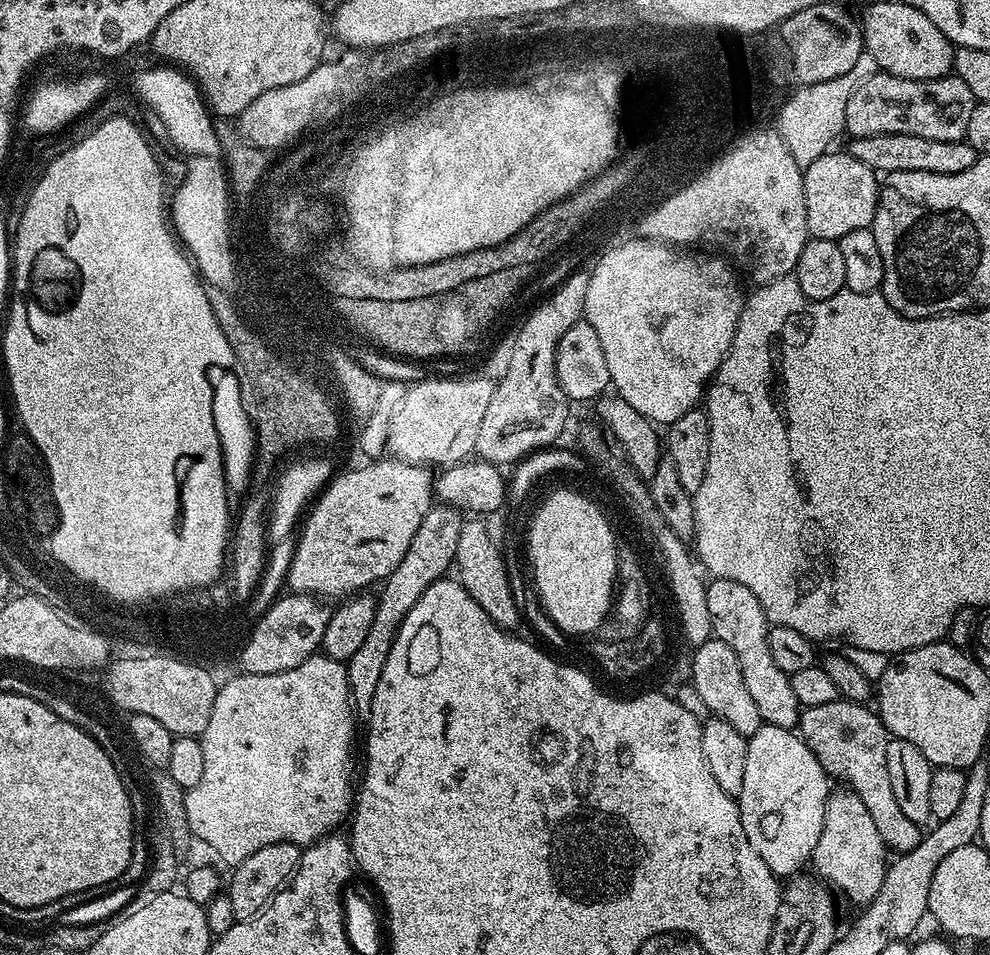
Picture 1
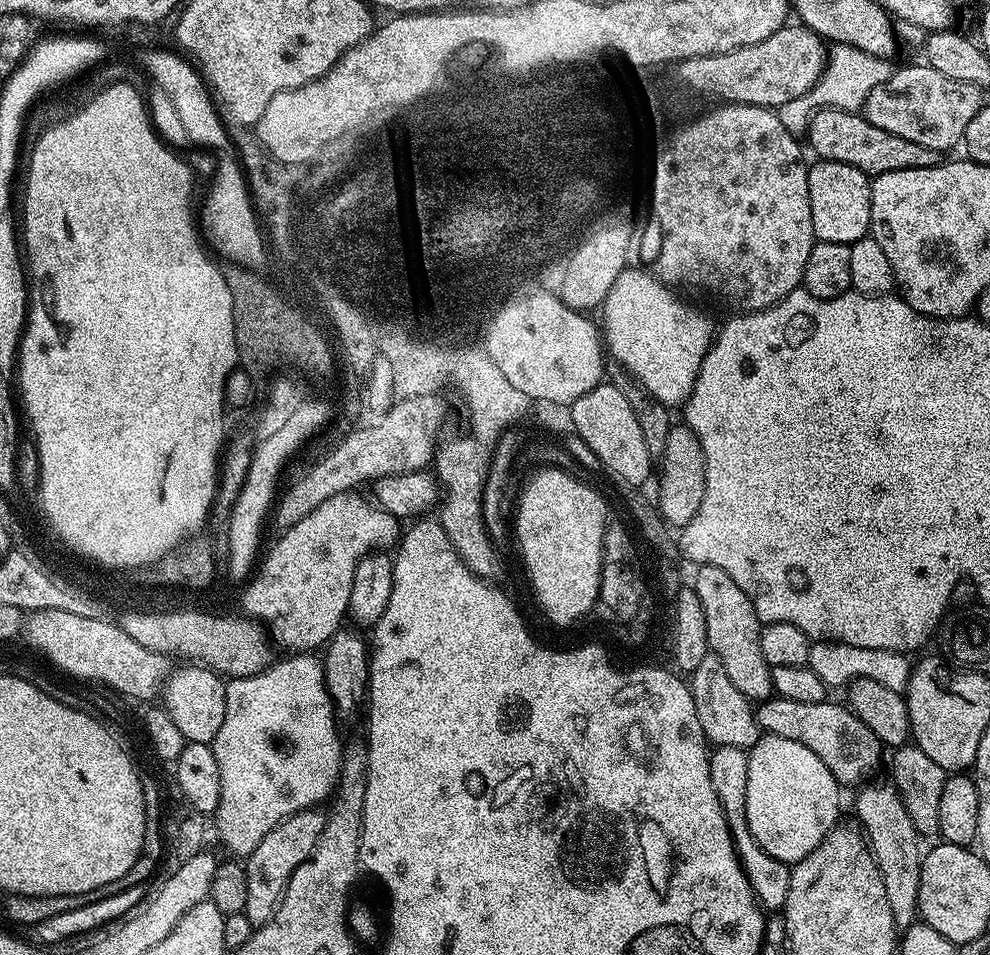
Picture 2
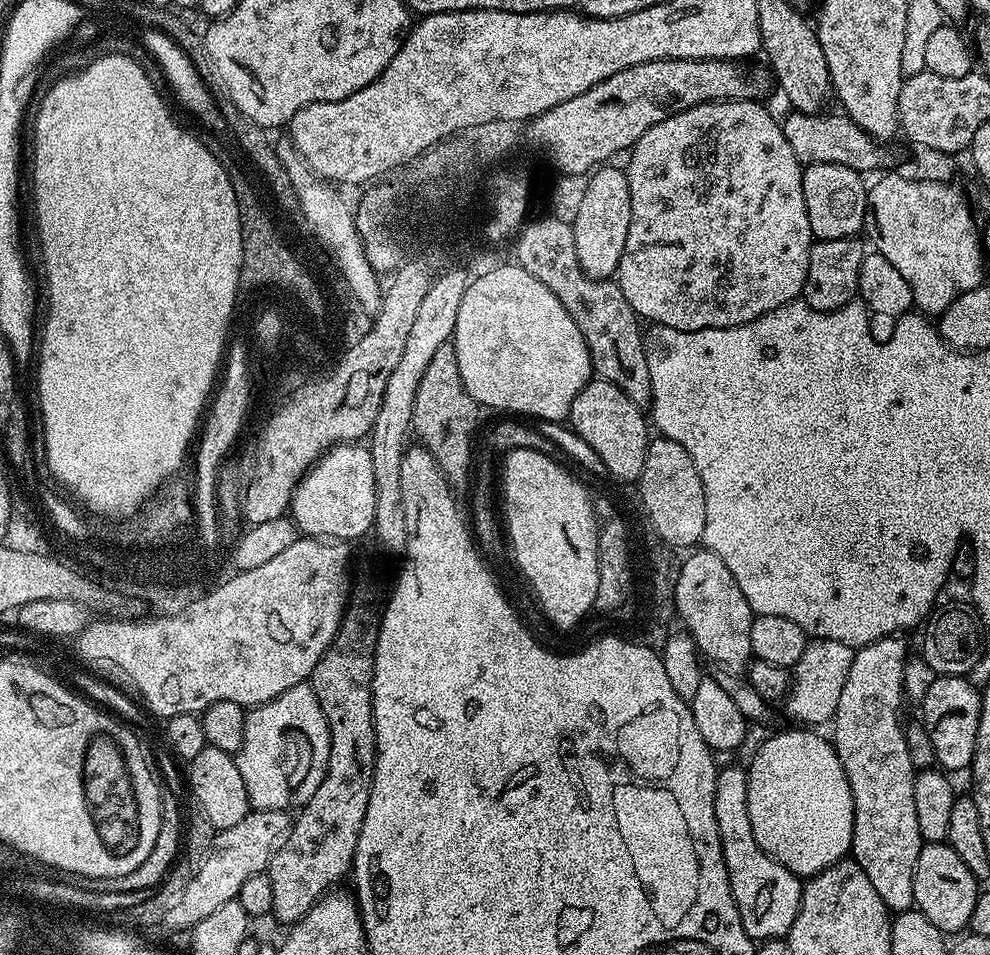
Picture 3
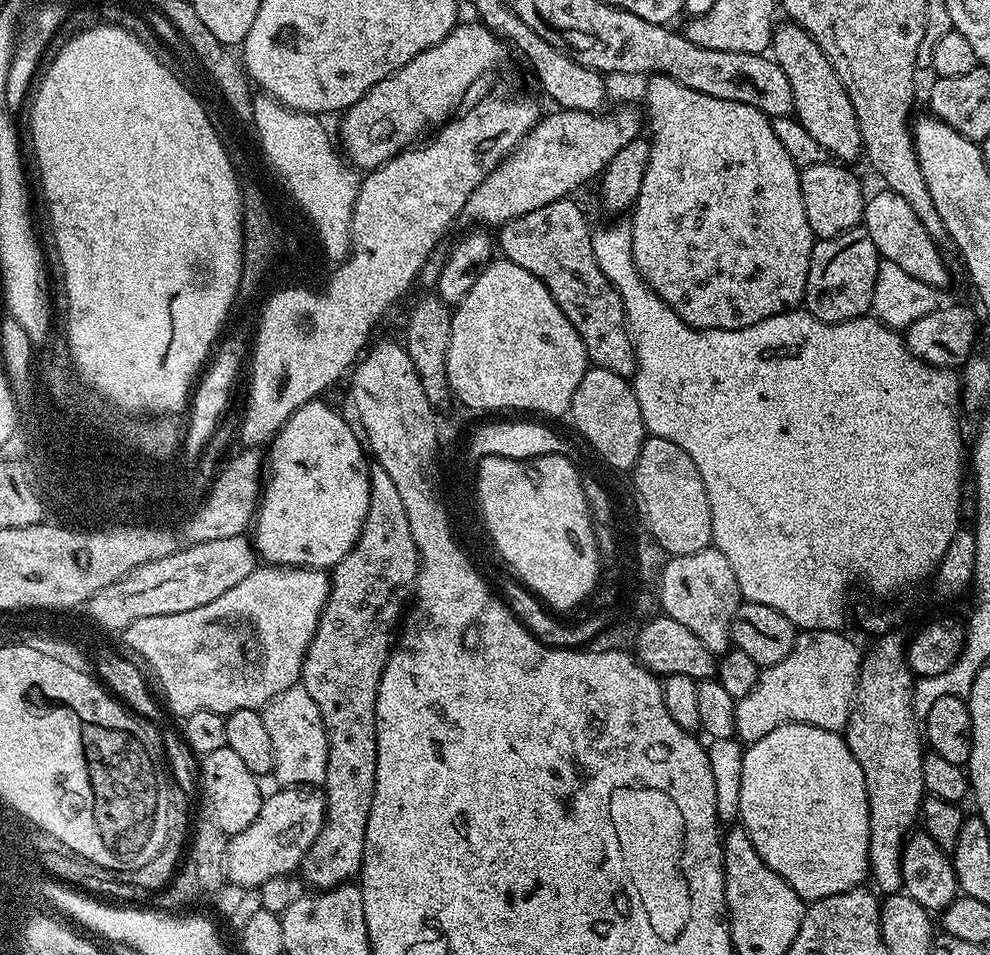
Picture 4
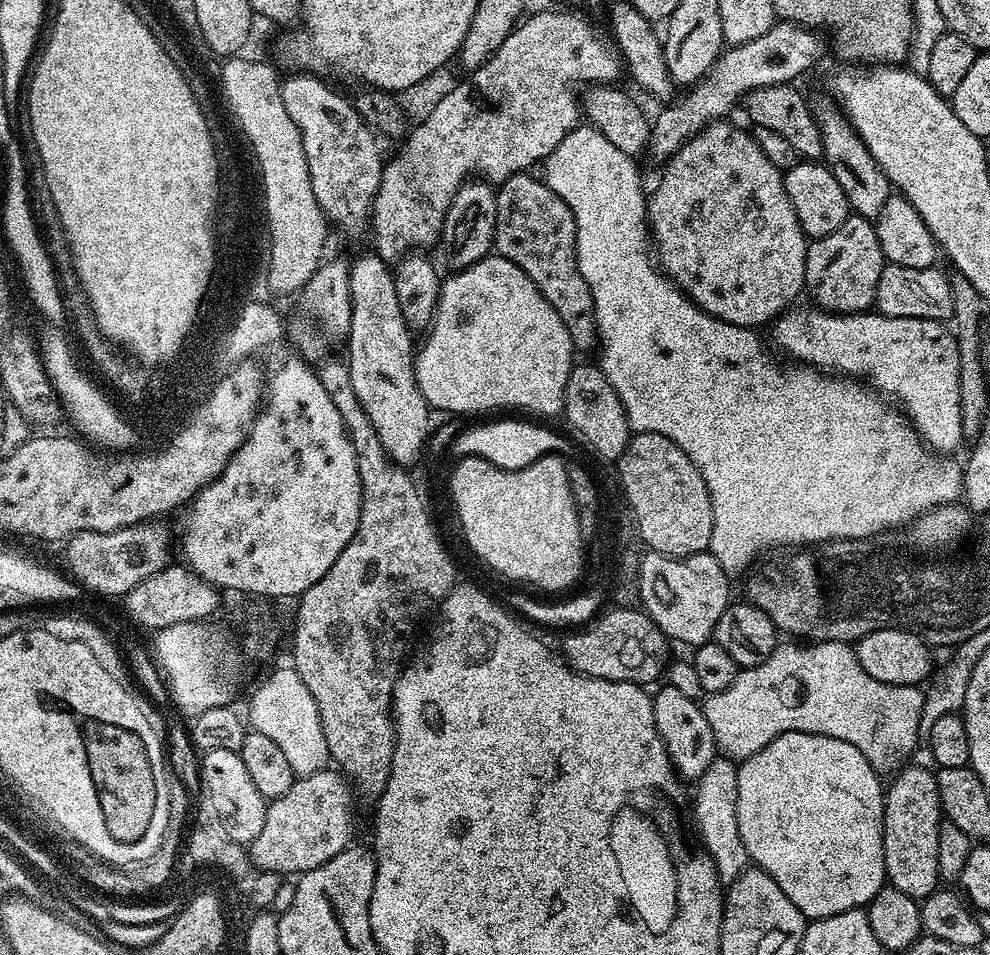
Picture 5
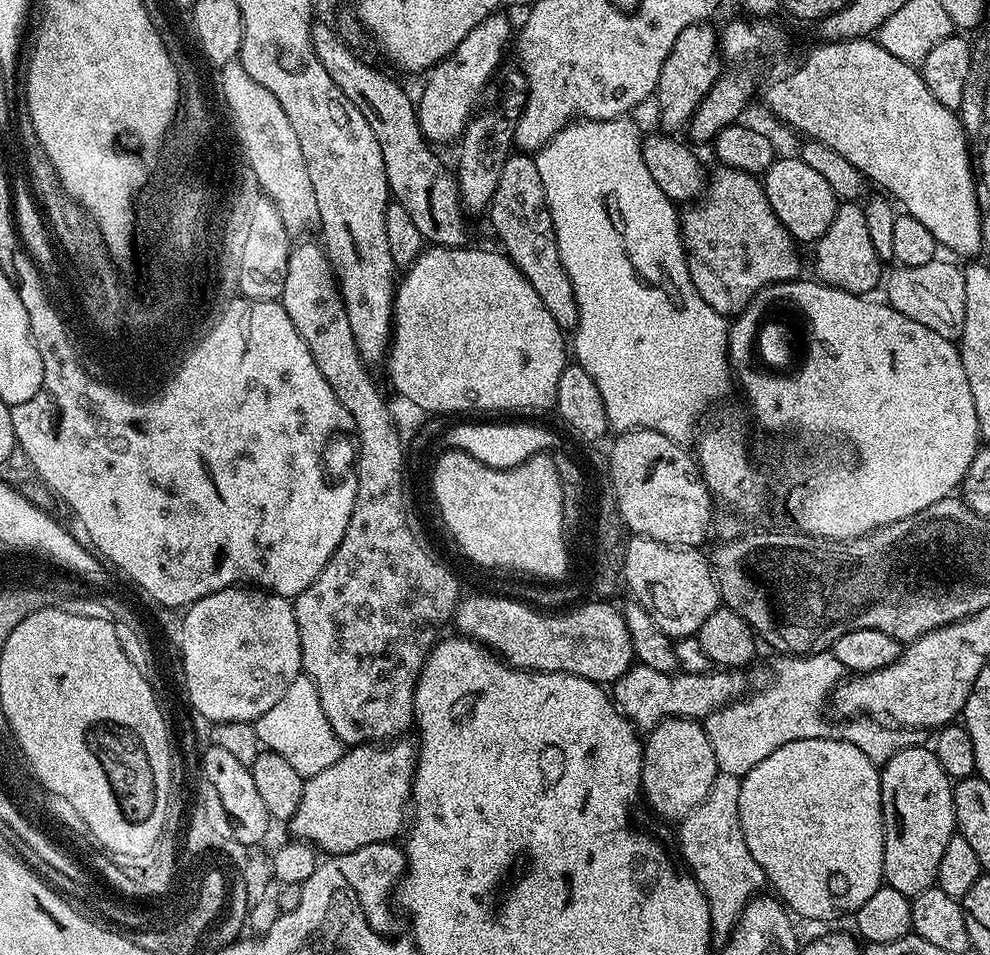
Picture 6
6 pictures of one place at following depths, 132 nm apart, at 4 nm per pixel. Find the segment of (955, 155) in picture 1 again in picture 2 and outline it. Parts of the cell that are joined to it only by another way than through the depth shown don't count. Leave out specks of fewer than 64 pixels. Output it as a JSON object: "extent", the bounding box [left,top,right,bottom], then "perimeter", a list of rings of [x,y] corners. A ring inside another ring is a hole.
{"extent":[807,108,942,178],"perimeter":[[[838,108],[817,109],[808,123],[807,138],[819,159],[853,164],[872,178],[890,170],[929,168],[942,160],[941,152],[930,150],[930,146],[918,146],[918,142],[898,138],[898,134],[890,134],[890,130],[878,130],[864,115]]]}

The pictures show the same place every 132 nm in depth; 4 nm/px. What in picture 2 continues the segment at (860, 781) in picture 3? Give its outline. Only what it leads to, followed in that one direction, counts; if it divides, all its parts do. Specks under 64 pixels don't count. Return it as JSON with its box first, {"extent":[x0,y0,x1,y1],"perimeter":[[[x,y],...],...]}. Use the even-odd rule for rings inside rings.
{"extent":[855,783,921,898],"perimeter":[[[865,783],[859,789],[861,792],[856,796],[857,817],[855,816],[855,819],[882,874],[882,886],[886,886],[889,890],[908,888],[908,896],[915,898],[920,881],[921,837],[917,833],[914,822],[910,822],[910,814],[906,814],[906,806],[902,806],[902,798],[894,783],[867,784]]]}

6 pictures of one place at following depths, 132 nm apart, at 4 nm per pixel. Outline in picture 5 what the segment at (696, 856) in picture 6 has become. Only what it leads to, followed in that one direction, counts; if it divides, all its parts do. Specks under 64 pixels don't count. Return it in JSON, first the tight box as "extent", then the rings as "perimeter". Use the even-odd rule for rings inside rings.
{"extent":[696,758,750,881],"perimeter":[[[717,758],[700,775],[696,788],[696,828],[700,831],[699,843],[716,864],[721,881],[738,878],[750,861],[746,846],[742,846],[742,834],[738,834],[738,767],[727,758]]]}

